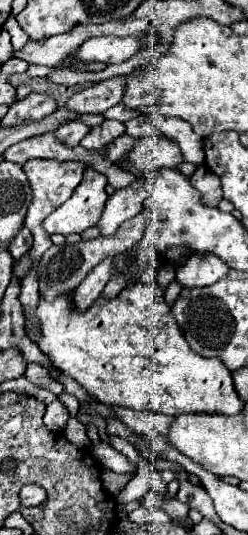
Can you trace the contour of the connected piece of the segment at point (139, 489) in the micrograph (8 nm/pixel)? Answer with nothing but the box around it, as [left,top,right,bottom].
[110,436,154,506]

